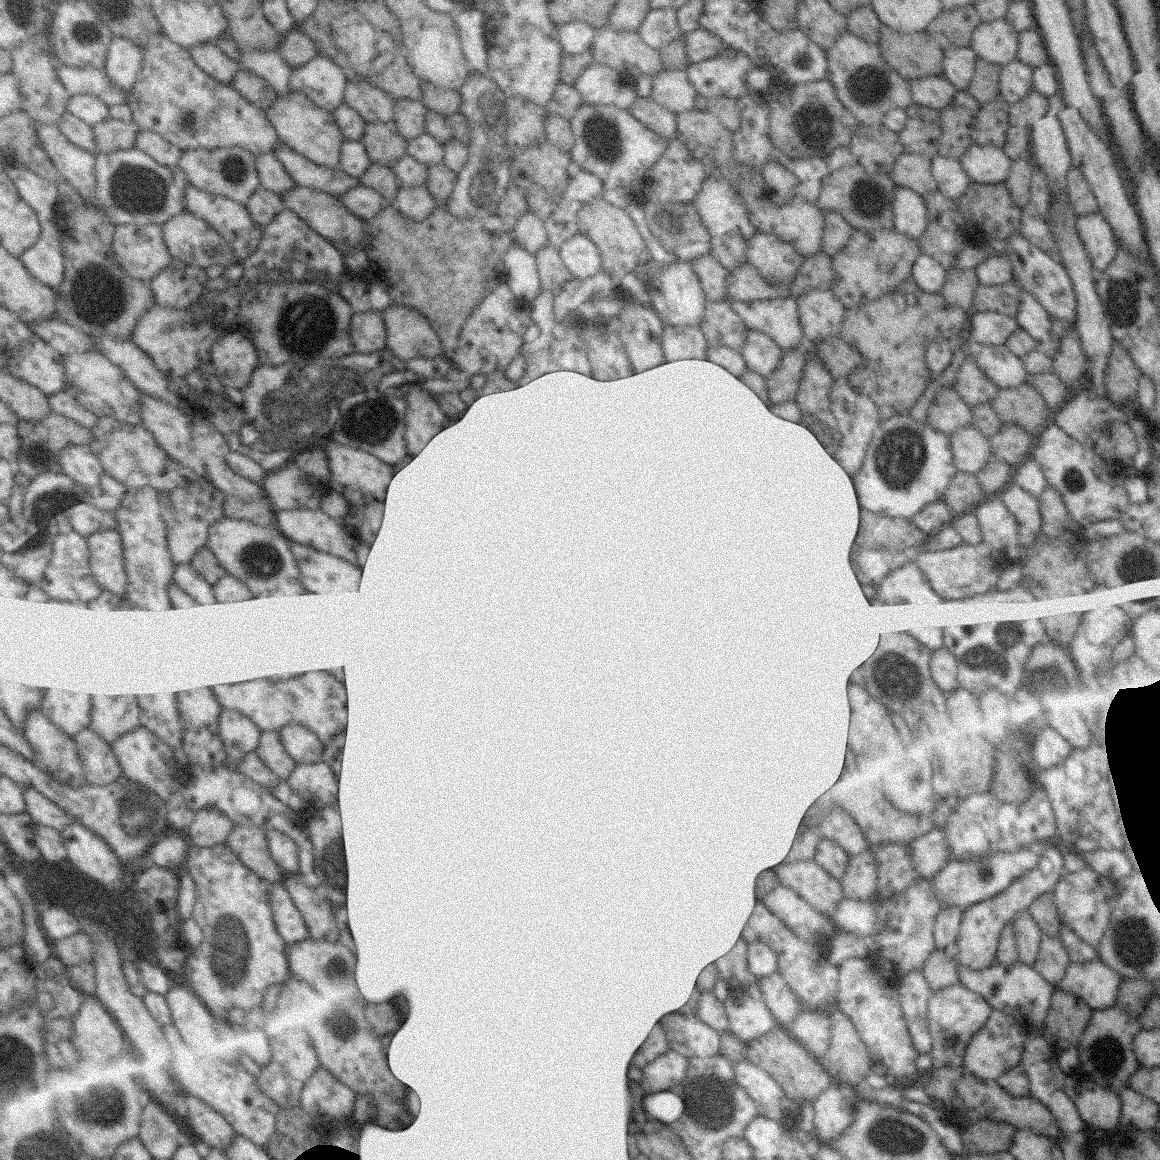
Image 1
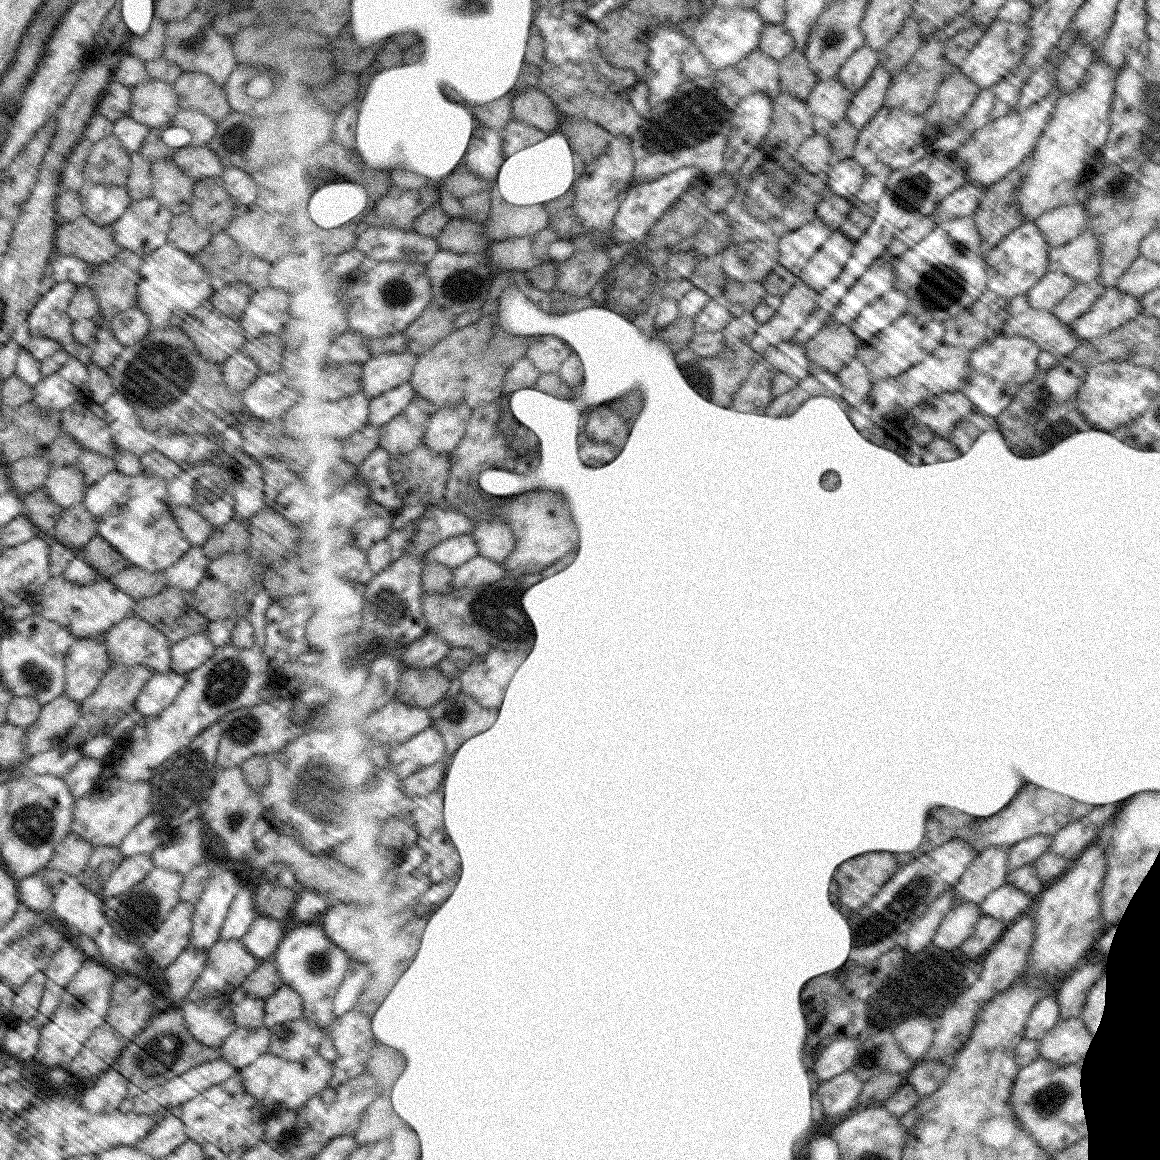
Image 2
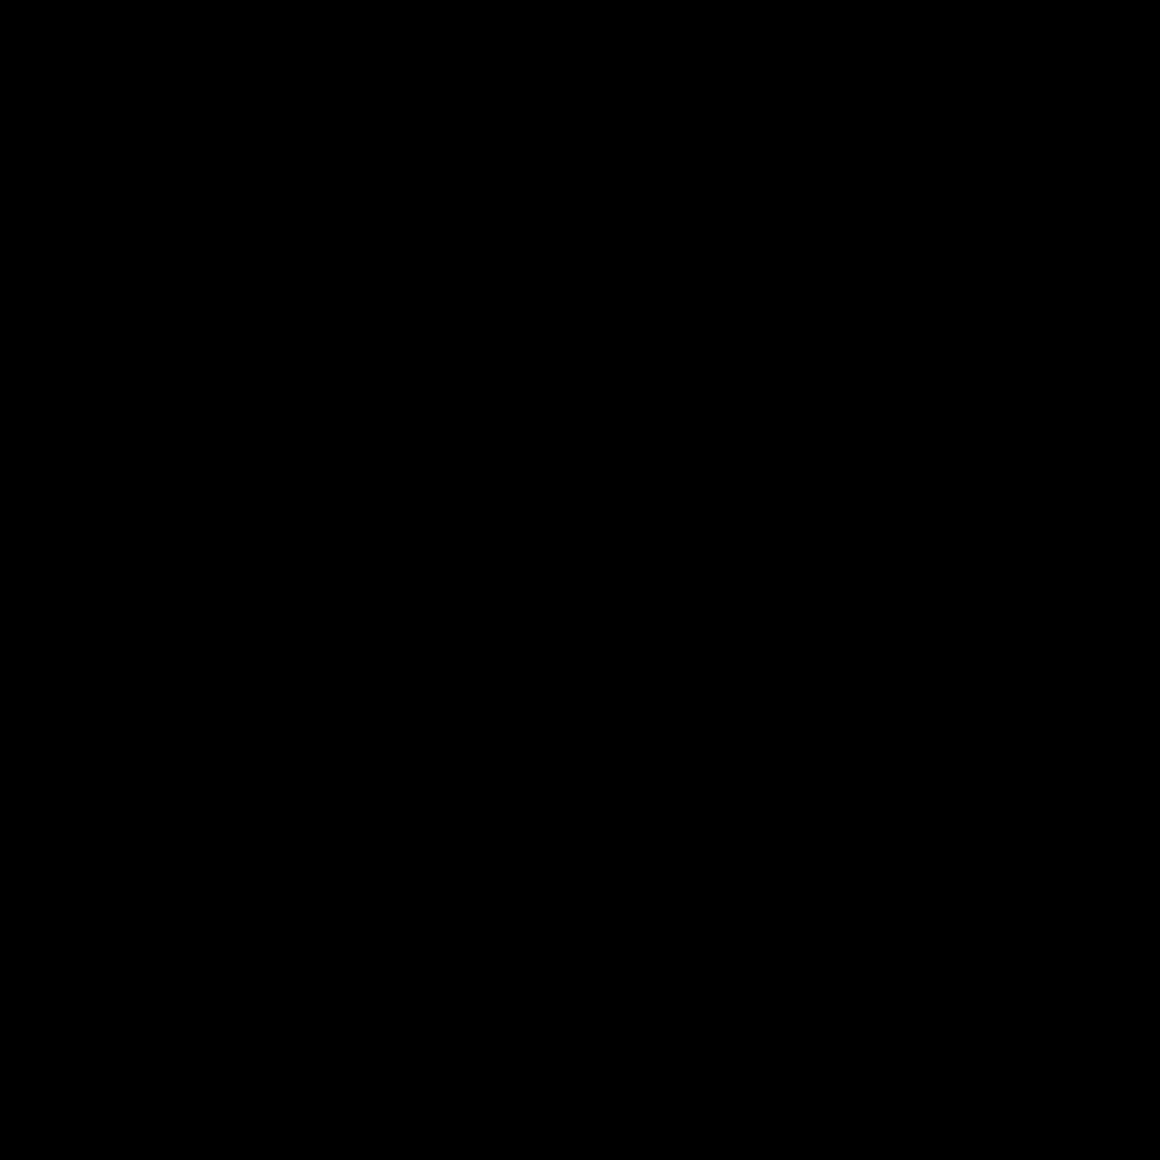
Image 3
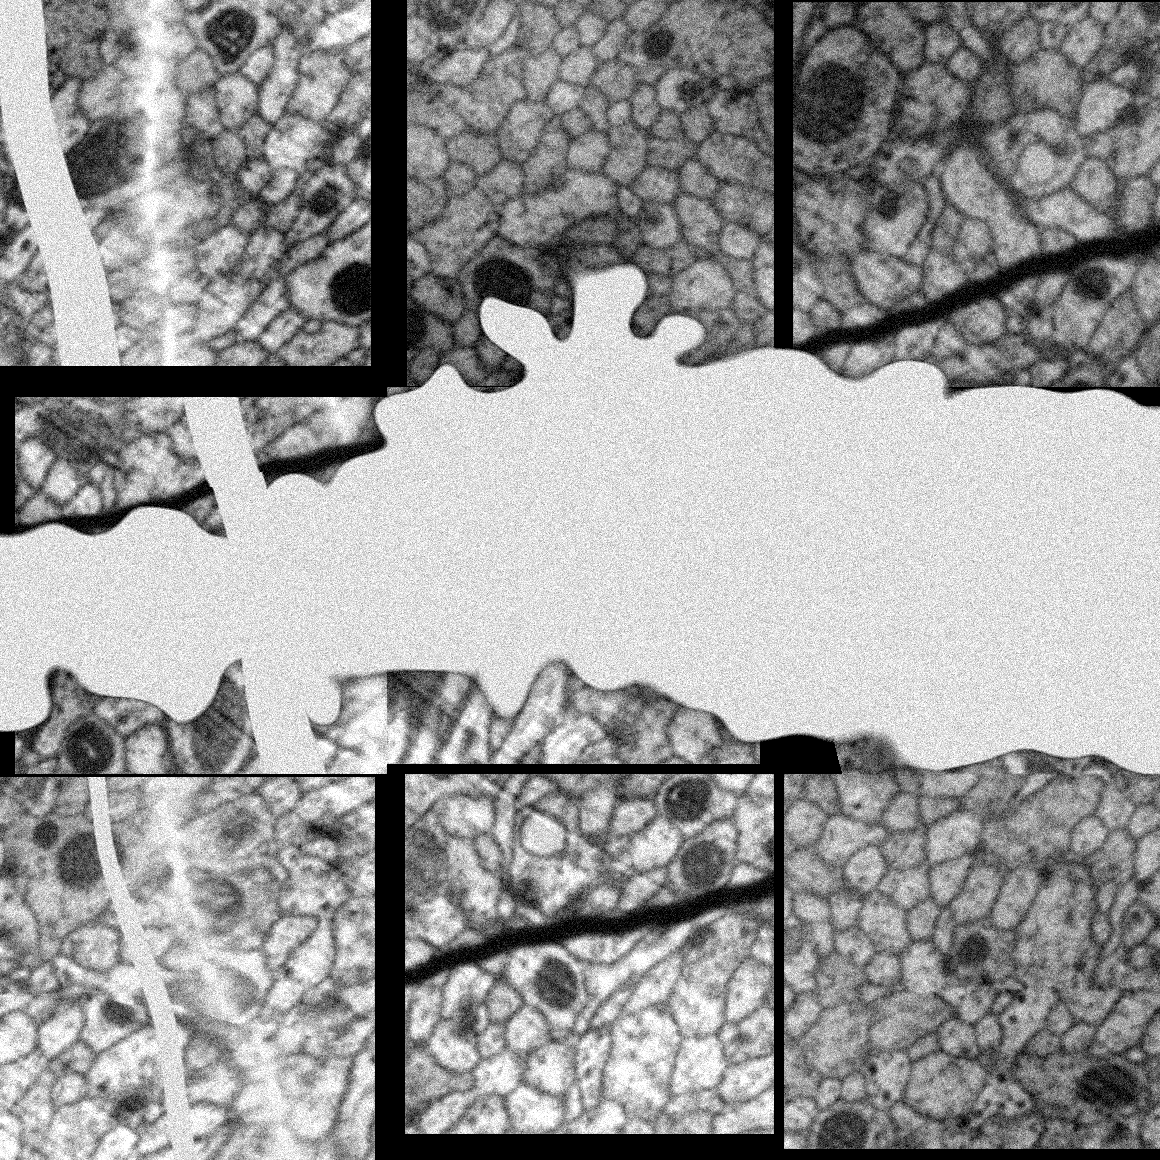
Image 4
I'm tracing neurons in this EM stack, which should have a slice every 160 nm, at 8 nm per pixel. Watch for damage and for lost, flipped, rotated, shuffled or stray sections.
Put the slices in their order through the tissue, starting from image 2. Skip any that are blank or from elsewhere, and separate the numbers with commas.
2, 4, 1

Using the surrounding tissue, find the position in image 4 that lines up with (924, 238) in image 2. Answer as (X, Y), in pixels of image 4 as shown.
(335, 241)

